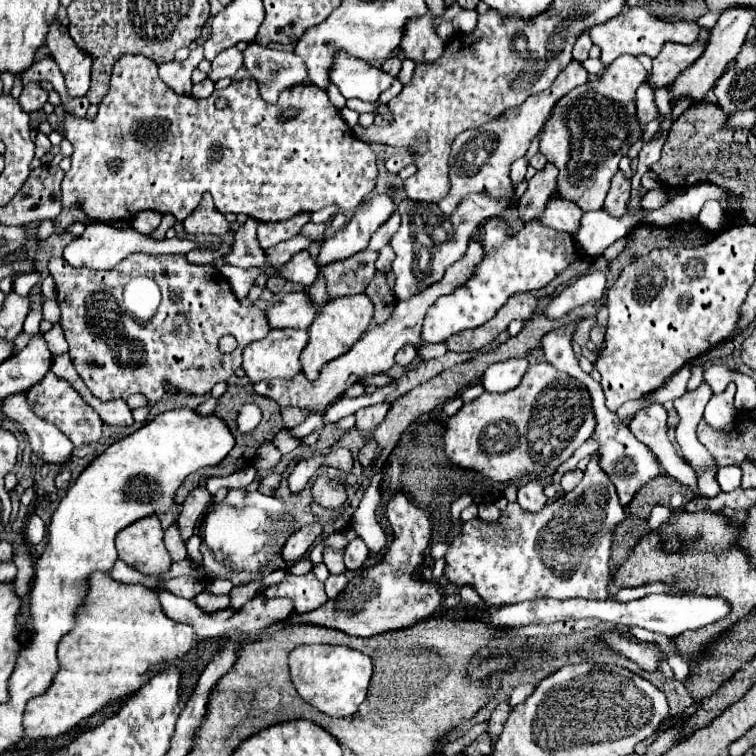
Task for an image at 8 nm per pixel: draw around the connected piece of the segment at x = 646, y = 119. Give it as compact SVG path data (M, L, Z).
M642 85L636 91L636 117L640 125L650 123L658 115L658 109L654 105L654 91L648 85Z

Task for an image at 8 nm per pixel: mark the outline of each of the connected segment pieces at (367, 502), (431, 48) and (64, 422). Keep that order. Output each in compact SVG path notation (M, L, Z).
M382 467L370 479L370 485L366 487L364 497L362 497L358 509L352 515L352 527L364 539L364 543L368 545L368 549L374 551L374 553L382 551L384 545L386 545L386 535L384 535L380 523L376 521L376 515L374 515L374 511L376 511L376 507L380 503L380 481L384 477L384 469L386 467Z
M432 11L420 15L420 19L408 19L400 47L404 49L406 57L414 59L416 63L438 59L444 51L446 43L434 33L434 21L436 17L432 15Z
M48 371L40 383L30 387L30 391L26 393L26 399L28 399L28 405L32 407L32 411L40 419L56 425L66 437L74 437L74 447L84 447L84 445L100 439L102 419L96 415L96 411L92 411L92 407L88 407L84 403L84 399L72 389L72 385L68 381L52 375L52 371Z

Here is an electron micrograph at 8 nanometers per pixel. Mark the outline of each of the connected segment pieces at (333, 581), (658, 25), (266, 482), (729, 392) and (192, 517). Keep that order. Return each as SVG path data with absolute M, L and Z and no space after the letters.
M340 573L340 575L330 575L330 577L326 579L326 593L328 593L328 597L330 597L330 599L338 597L338 593L346 587L346 583L348 583L348 577L346 577L344 573Z
M626 7L620 15L612 17L610 21L592 27L590 31L592 43L596 43L602 49L602 63L610 65L616 57L630 53L630 55L648 55L656 57L666 41L676 41L676 43L694 43L700 33L700 25L696 21L664 21L654 15L650 15L644 7Z
M268 473L264 479L262 479L262 485L260 485L260 491L264 493L264 495L272 495L278 487L280 487L280 479L282 479L282 475L280 473Z
M730 383L724 393L712 395L712 399L706 405L704 421L720 433L730 433L734 429L734 421L738 415L734 407L734 393L736 393L736 385Z
M196 487L194 491L188 493L188 497L182 505L180 517L178 517L178 525L180 525L180 533L182 533L184 541L192 535L192 529L196 527L196 521L206 513L210 499L212 499L212 495L208 493L206 487Z

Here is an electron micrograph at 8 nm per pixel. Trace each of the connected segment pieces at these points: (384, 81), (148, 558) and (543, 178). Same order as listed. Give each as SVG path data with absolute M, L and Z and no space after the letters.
M344 53L336 57L336 63L330 71L330 81L346 99L356 97L370 103L378 101L378 95L390 87L392 79L394 77L384 73L380 67L358 61Z
M144 517L116 535L118 557L124 563L138 565L140 573L158 575L172 565L162 535L164 531L160 527L158 517Z
M546 163L546 167L528 181L528 189L518 205L518 215L522 221L528 223L540 217L546 201L552 197L556 189L556 181L558 181L558 171L554 163Z

